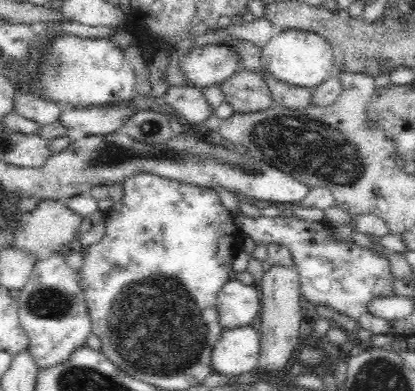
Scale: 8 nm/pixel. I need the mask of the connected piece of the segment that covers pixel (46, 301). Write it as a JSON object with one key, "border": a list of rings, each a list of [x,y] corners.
{"border":[[[56,252],[46,259],[37,260],[26,285],[19,290],[20,294],[16,302],[20,323],[28,334],[28,348],[30,348],[30,352],[38,362],[40,369],[64,362],[73,349],[84,346],[86,336],[91,332],[90,316],[88,316],[82,288],[78,283],[77,270],[66,263],[65,255]]]}

